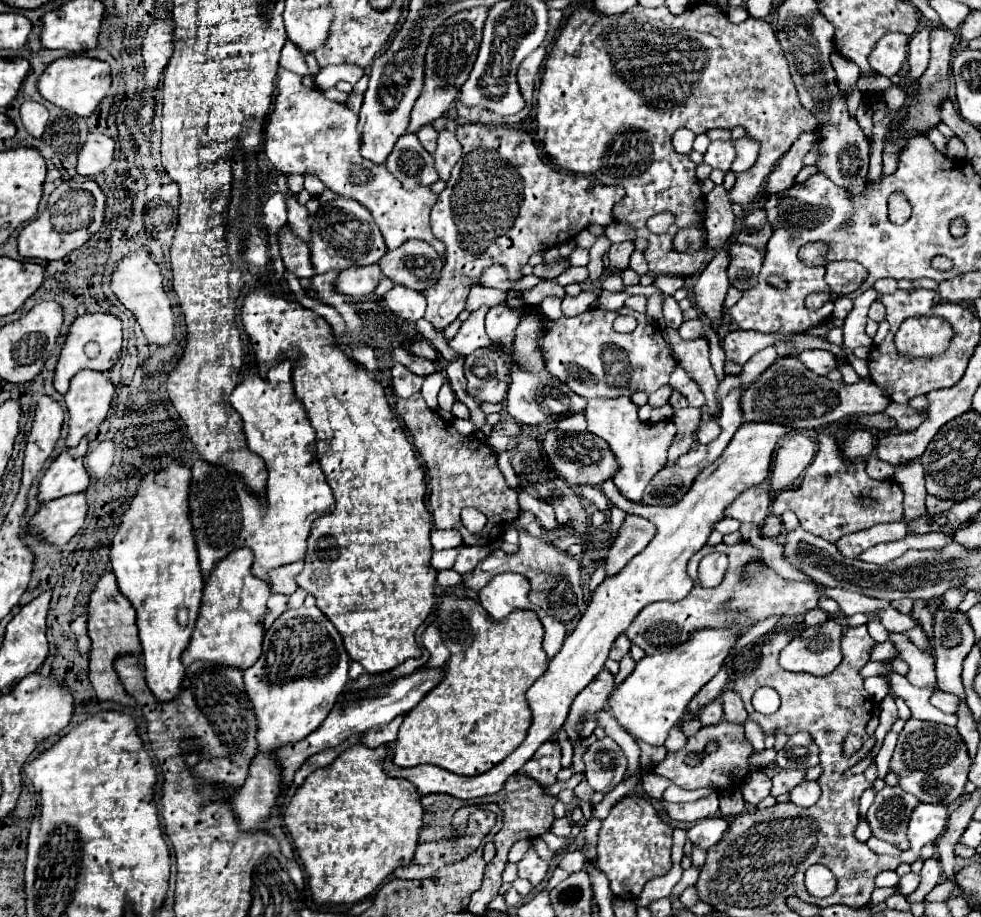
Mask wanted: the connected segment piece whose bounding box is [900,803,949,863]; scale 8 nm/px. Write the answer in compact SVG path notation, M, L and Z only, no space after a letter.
M919 803L913 809L913 815L909 817L909 843L911 855L900 855L900 859L904 863L913 863L915 859L919 859L919 849L925 843L935 841L937 837L943 835L945 827L947 827L947 809L943 805L931 805L931 803Z

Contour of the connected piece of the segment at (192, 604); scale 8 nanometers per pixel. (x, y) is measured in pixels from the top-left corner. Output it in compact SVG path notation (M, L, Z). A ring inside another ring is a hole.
M169 465L159 473L149 473L141 481L111 543L111 565L119 589L137 611L139 641L141 649L145 649L145 681L159 703L175 699L181 691L185 677L181 653L195 629L205 587L189 523L189 477L189 465ZM181 607L187 609L187 621L183 625L177 619Z

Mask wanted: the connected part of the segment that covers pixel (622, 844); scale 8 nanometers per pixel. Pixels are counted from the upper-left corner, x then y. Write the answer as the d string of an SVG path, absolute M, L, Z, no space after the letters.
M627 795L617 801L601 823L597 841L597 865L607 875L611 891L621 899L641 895L647 881L669 873L671 869L671 833L673 827L659 819L649 797Z

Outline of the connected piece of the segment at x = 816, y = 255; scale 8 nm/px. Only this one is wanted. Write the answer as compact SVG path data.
M809 243L809 245L801 247L799 259L803 263L809 263L809 265L825 263L825 251L829 251L829 245L827 243Z

